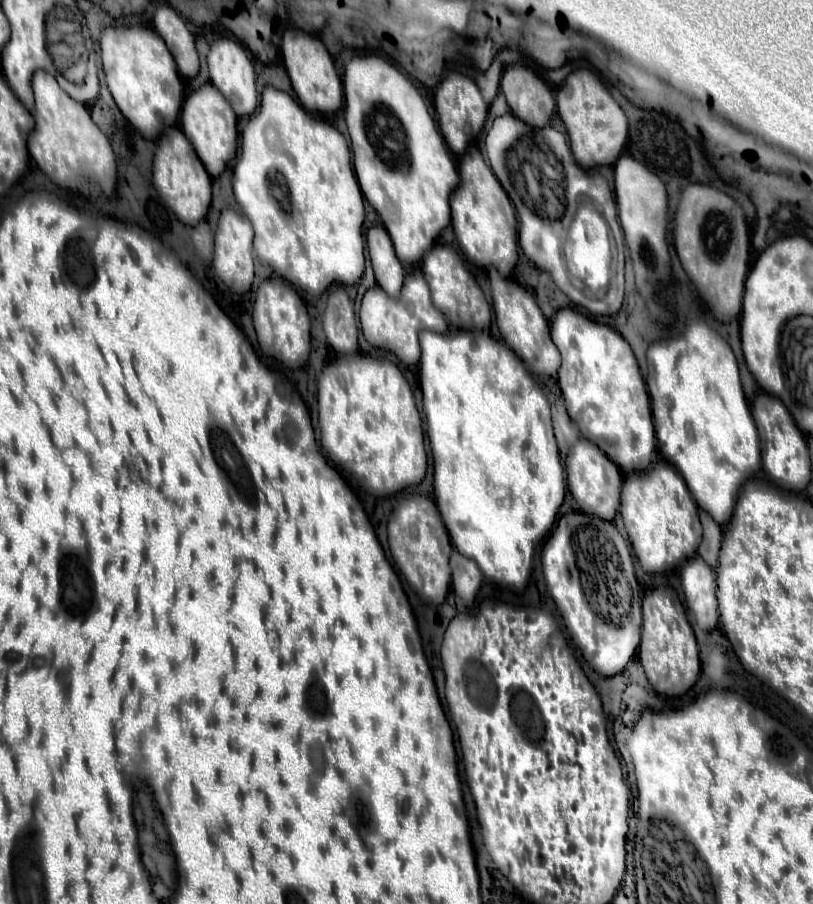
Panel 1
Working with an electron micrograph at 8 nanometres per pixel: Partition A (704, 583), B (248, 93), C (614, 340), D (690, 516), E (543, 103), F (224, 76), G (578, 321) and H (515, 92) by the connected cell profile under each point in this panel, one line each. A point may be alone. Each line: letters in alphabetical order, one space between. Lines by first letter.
A
B F
C G
D
E H

